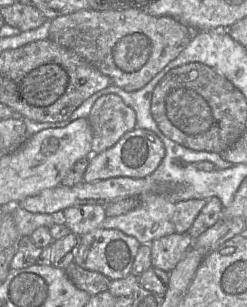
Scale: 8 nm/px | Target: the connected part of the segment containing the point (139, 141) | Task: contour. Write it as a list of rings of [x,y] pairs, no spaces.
[[[136,127],[125,133],[112,147],[92,154],[83,181],[93,183],[113,177],[144,178],[150,176],[165,157],[162,141],[150,130]]]

